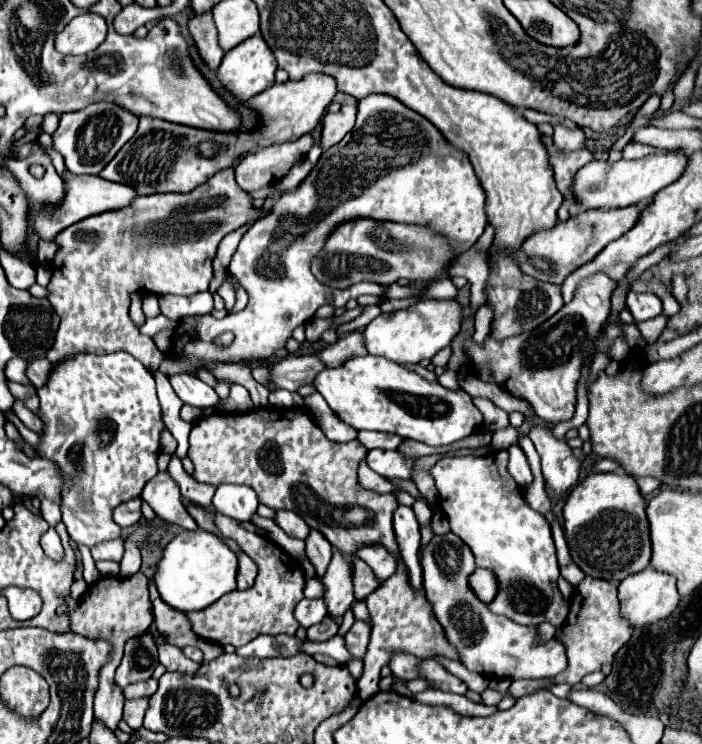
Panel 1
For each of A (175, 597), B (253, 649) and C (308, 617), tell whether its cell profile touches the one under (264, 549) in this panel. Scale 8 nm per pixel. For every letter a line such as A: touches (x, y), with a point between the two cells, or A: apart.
A: touches (213, 602)
B: touches (265, 633)
C: touches (293, 612)

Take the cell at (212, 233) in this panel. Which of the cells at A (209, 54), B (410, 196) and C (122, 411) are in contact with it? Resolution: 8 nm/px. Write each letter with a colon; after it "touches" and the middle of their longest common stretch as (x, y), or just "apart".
A: apart
B: touches (262, 217)
C: touches (109, 353)

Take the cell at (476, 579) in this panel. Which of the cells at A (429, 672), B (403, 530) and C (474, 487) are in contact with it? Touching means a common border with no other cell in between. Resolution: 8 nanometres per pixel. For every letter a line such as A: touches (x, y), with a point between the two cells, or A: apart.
A: apart
B: apart
C: touches (494, 580)

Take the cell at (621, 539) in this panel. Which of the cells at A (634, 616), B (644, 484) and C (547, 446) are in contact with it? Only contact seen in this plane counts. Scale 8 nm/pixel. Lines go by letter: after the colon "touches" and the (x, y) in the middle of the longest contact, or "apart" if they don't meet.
A: touches (633, 573)
B: touches (637, 487)
C: touches (571, 488)

